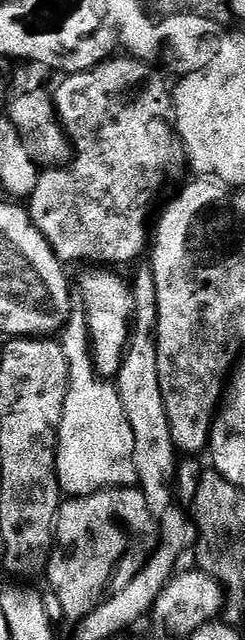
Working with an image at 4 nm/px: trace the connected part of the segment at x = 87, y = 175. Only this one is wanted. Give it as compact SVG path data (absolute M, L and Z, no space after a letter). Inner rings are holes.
M130 55L124 57L115 56L113 59L104 61L94 69L89 69L83 73L71 73L61 78L58 90L53 90L52 100L58 114L58 120L72 146L72 160L65 167L50 167L39 176L34 192L28 198L28 208L30 218L34 221L34 226L44 235L44 239L50 245L55 256L62 263L68 261L99 261L102 267L118 267L114 265L126 265L129 261L134 261L142 252L145 254L148 249L148 229L146 224L150 221L150 212L154 209L154 204L158 201L158 196L162 193L162 188L169 181L183 180L182 172L188 169L186 147L183 138L172 120L171 108L171 86L166 86L166 81L154 70L153 64L137 61Z

